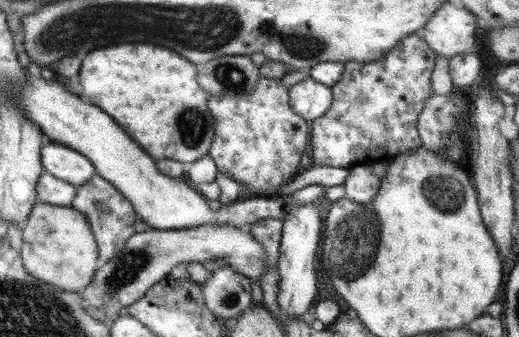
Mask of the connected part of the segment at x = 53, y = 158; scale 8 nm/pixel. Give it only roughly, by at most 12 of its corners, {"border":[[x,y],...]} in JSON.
{"border":[[54,140],[39,154],[43,171],[70,185],[95,173],[86,157]]}

